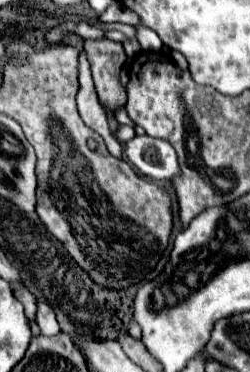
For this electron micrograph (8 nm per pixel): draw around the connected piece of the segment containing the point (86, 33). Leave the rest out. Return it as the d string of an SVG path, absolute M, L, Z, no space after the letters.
M79 21L79 23L75 23L75 27L71 29L71 33L79 35L81 39L101 39L101 37L103 37L103 29L99 29L99 27L93 27L93 25L85 23L85 21Z

